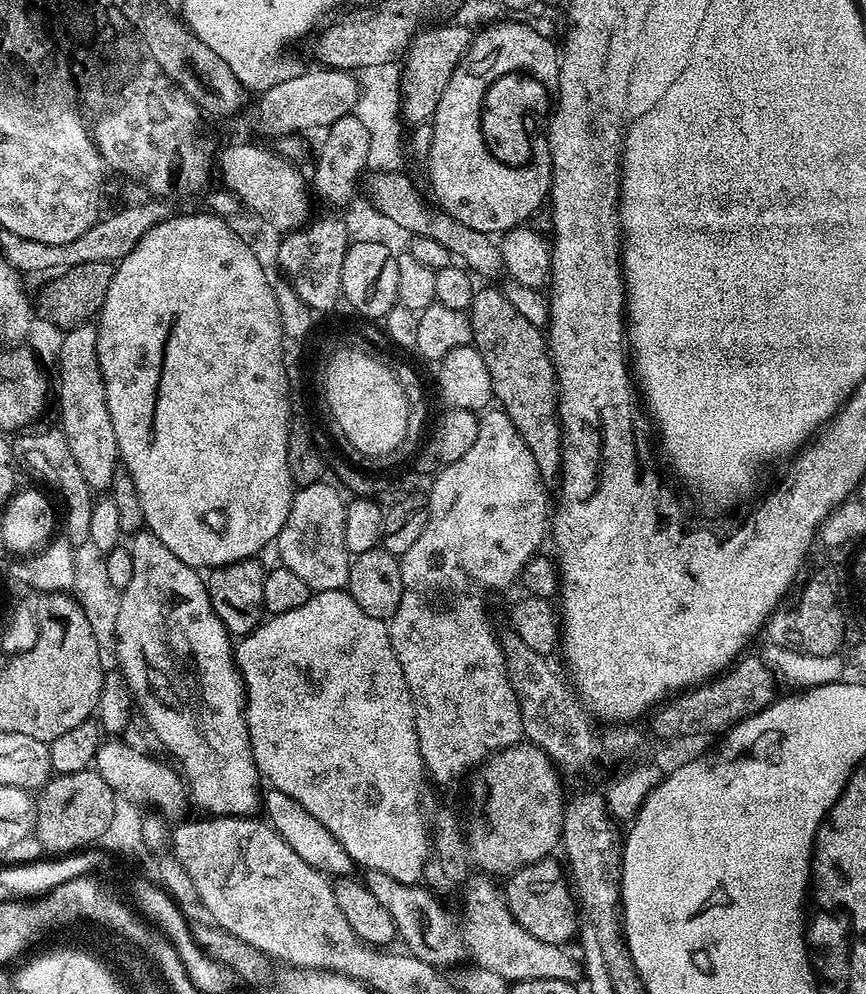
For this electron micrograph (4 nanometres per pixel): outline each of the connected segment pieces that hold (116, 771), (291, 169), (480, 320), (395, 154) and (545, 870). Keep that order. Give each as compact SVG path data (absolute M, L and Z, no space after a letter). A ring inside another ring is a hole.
M108 738L101 743L96 752L95 770L117 797L125 796L136 804L149 804L152 807L149 809L155 810L164 818L178 815L184 808L184 796L186 800L186 784L181 773L171 763L159 764L158 761L151 760L146 753L139 752L134 745L127 744L124 740L126 739Z
M246 142L230 144L217 153L216 170L221 174L223 187L244 205L256 212L266 223L281 232L303 227L311 217L307 179L285 157Z
M480 287L472 294L472 344L478 354L482 354L486 370L490 370L495 403L510 418L510 422L514 422L514 430L522 434L522 442L530 446L530 454L534 454L534 462L538 462L541 478L545 482L555 481L564 463L564 437L560 427L556 367L552 364L552 355L548 353L545 333L526 322L526 318L514 310L499 287Z
M399 61L368 66L357 71L359 86L358 101L353 108L356 115L370 134L367 162L373 171L399 171L402 164L402 126L400 105L402 102L400 81L402 67Z
M556 858L539 860L522 866L517 872L511 873L507 880L508 885L503 885L502 891L518 925L522 926L523 930L529 931L534 938L541 939L542 942L557 943L561 939L559 937L560 924L568 924L576 914L578 916L574 892L570 887L565 865L563 863L560 865Z

